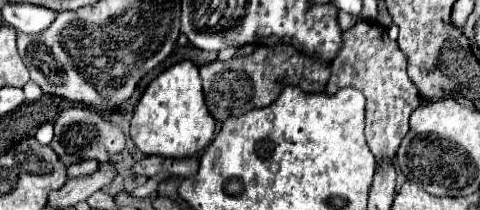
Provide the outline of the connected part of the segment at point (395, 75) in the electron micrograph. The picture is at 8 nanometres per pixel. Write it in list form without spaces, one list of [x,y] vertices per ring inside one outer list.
[[[357,20],[355,26],[343,32],[343,42],[337,56],[331,62],[331,78],[327,82],[327,94],[335,94],[339,88],[353,86],[363,92],[365,104],[365,136],[369,150],[377,160],[395,158],[399,142],[409,130],[409,116],[419,106],[419,90],[407,76],[407,58],[399,50],[397,42],[389,40],[387,30],[369,20]]]

